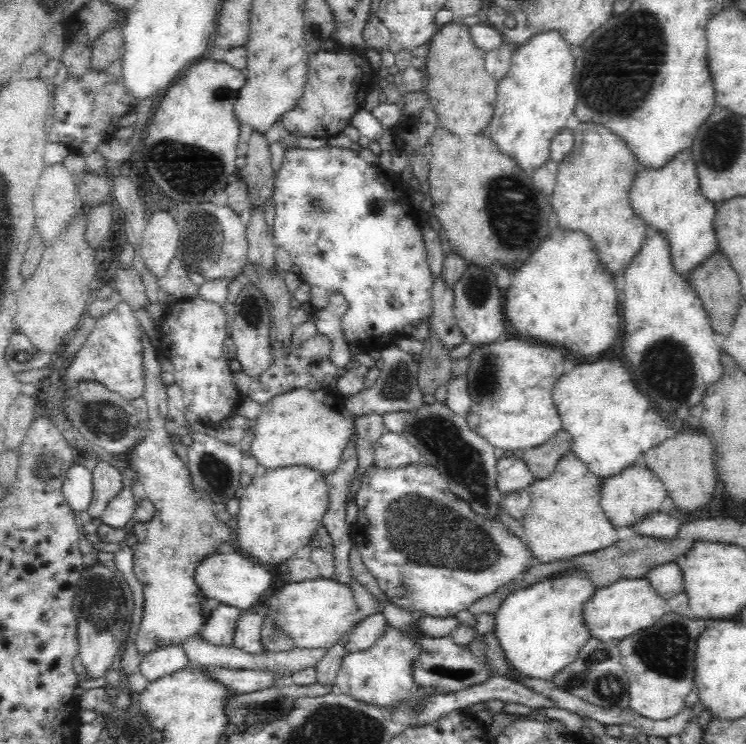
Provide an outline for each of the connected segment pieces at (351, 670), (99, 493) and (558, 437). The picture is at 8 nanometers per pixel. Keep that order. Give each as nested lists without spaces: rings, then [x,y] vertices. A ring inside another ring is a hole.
[[[412,614],[411,621],[403,627],[386,622],[382,634],[370,648],[349,652],[334,680],[337,692],[375,706],[389,716],[405,714],[418,718],[426,714],[428,704],[434,702],[441,692],[436,686],[426,686],[414,681],[414,667],[418,667],[424,654],[424,634],[419,628],[421,617],[421,614]]]
[[[100,460],[94,468],[93,478],[94,496],[88,513],[98,522],[110,500],[124,490],[124,474],[117,466]]]
[[[560,430],[546,444],[524,450],[521,460],[526,464],[535,480],[548,480],[556,470],[558,462],[561,462],[561,458],[570,452],[570,435]]]

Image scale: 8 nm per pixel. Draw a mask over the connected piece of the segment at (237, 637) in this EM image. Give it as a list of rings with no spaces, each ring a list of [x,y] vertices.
[[[240,610],[234,619],[232,645],[246,651],[259,651],[263,617],[250,610]]]

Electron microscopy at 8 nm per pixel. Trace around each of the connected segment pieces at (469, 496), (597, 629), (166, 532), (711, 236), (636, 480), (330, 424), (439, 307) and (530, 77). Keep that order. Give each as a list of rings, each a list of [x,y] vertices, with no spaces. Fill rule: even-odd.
[[[446,402],[422,403],[415,409],[395,410],[382,416],[383,428],[405,438],[420,452],[421,466],[437,469],[446,479],[452,494],[472,503],[476,511],[498,513],[498,503],[503,499],[496,486],[498,458],[496,450],[474,429],[470,428],[465,417],[453,413]]]
[[[643,577],[614,582],[595,590],[587,599],[579,611],[579,618],[590,638],[598,642],[616,642],[650,626],[666,611],[667,603],[647,585]]]
[[[141,326],[140,333],[142,333],[142,367],[145,378],[145,392],[143,398],[148,403],[148,420],[145,438],[136,444],[132,451],[129,452],[127,460],[134,463],[137,468],[135,477],[144,484],[147,498],[154,503],[156,507],[156,516],[150,522],[137,523],[134,526],[136,533],[138,533],[138,548],[133,551],[134,555],[134,571],[138,575],[138,579],[144,582],[145,612],[142,618],[141,625],[136,640],[136,646],[141,656],[146,656],[158,650],[163,646],[169,644],[178,644],[184,642],[188,636],[196,634],[208,616],[210,616],[210,609],[204,606],[206,602],[205,596],[199,593],[194,580],[194,569],[198,566],[207,554],[218,551],[221,547],[227,547],[230,542],[230,532],[225,523],[219,522],[215,518],[217,508],[212,506],[205,498],[200,498],[189,485],[189,474],[186,469],[185,462],[174,452],[173,446],[176,439],[166,433],[164,424],[167,421],[169,408],[167,386],[162,382],[162,368],[165,366],[160,361],[156,351],[157,344],[153,340],[153,336],[149,334],[149,330],[144,330]]]
[[[690,151],[678,154],[662,170],[640,169],[631,186],[629,203],[648,233],[666,241],[675,276],[688,281],[690,274],[718,251],[713,227],[716,208],[699,193],[699,178]]]
[[[634,466],[616,478],[603,482],[601,505],[605,519],[620,536],[638,534],[639,526],[655,514],[662,513],[662,502],[666,500],[665,486],[646,468]]]
[[[327,389],[310,392],[308,390],[294,390],[276,396],[272,401],[262,406],[261,412],[253,418],[253,435],[251,441],[250,456],[258,466],[262,466],[266,473],[279,469],[292,467],[306,467],[320,477],[328,477],[338,469],[344,450],[348,448],[350,440],[353,440],[355,420],[358,418],[352,414],[344,403],[345,396],[339,392],[331,392]]]
[[[441,278],[433,283],[431,290],[431,329],[435,330],[448,350],[456,350],[464,344],[465,337],[454,316],[454,293],[446,288]]]
[[[546,32],[515,48],[507,73],[497,82],[498,112],[486,136],[490,136],[502,156],[510,156],[512,164],[528,176],[533,176],[551,159],[551,141],[574,114],[577,104],[574,64],[562,37],[557,32]]]

